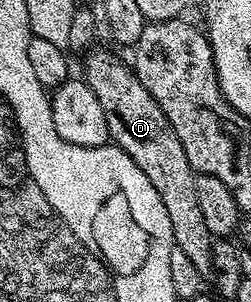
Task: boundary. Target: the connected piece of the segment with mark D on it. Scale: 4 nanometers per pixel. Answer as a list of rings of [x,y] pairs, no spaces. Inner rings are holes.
[[[89,50],[83,56],[82,78],[90,85],[90,89],[94,89],[94,97],[98,97],[102,113],[106,113],[108,138],[132,158],[134,165],[138,165],[146,177],[150,177],[150,185],[158,189],[158,197],[162,197],[162,205],[166,205],[166,217],[170,217],[175,250],[185,254],[194,263],[201,277],[207,276],[213,270],[214,237],[206,226],[206,220],[202,218],[196,188],[197,172],[192,170],[190,161],[186,161],[186,149],[182,141],[178,141],[178,133],[174,133],[166,113],[162,113],[158,101],[146,93],[146,85],[138,81],[131,66],[108,51],[96,50]]]

